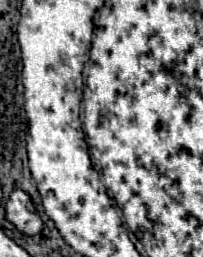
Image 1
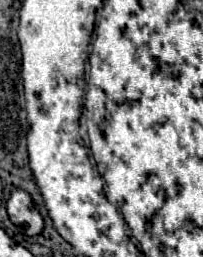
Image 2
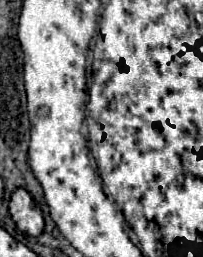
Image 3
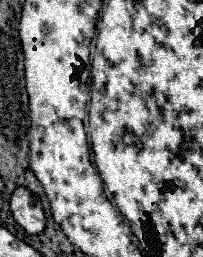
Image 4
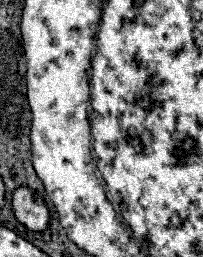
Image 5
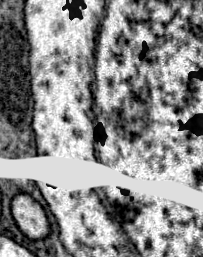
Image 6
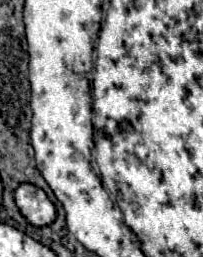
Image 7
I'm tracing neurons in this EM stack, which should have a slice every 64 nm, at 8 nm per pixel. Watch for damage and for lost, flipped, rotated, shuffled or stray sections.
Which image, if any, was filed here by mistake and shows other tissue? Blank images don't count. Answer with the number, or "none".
none

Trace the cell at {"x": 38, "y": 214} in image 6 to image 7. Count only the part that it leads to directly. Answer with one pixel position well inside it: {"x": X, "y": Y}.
{"x": 36, "y": 207}

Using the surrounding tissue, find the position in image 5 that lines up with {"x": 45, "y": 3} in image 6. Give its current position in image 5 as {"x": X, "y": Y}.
{"x": 43, "y": 12}

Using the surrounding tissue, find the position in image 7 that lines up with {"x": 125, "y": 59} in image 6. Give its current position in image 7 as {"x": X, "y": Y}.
{"x": 124, "y": 65}

